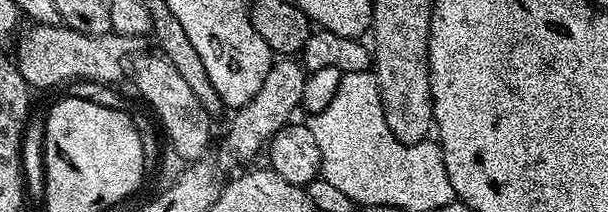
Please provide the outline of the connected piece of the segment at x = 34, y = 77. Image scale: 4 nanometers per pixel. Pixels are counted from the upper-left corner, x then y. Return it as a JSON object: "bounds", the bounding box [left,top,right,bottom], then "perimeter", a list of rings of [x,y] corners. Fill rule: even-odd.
{"bounds":[16,23,136,90],"perimeter":[[[34,23],[29,27],[31,29],[26,34],[23,32],[17,38],[16,64],[27,85],[35,90],[50,89],[53,85],[64,84],[65,81],[114,81],[122,73],[122,60],[136,45],[135,38],[122,37],[113,31],[93,37],[61,23],[57,25]]]}

